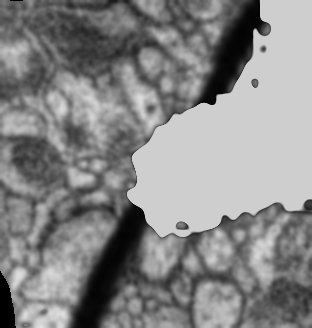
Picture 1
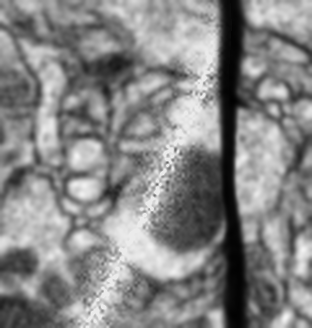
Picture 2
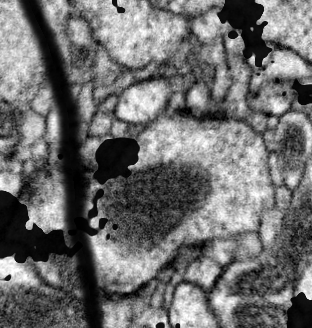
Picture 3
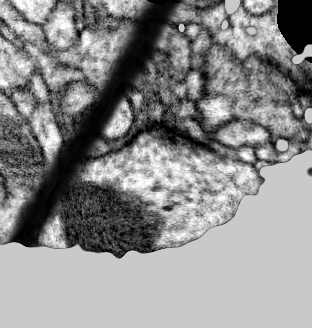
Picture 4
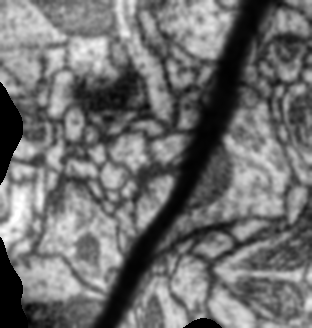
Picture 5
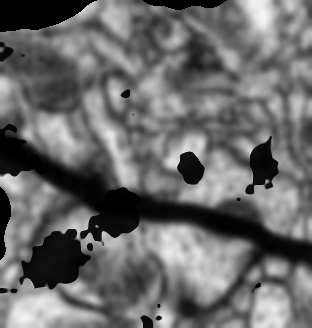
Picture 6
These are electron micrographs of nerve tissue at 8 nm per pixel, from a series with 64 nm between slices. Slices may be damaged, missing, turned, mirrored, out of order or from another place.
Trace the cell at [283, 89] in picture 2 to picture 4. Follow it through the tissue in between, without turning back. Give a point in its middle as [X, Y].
[242, 135]

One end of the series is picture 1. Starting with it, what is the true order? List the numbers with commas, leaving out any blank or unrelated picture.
1, 6, 5, 3, 2, 4

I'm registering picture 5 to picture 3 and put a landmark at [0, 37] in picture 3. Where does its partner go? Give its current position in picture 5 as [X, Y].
[1, 39]

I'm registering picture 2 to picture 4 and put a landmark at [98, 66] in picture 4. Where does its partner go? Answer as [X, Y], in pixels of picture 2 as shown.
[118, 13]

